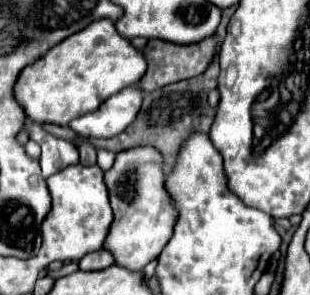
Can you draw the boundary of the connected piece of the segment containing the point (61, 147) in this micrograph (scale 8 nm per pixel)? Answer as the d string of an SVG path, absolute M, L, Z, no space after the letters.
M25 120L23 130L29 132L29 138L35 140L41 146L41 170L43 178L49 178L51 174L57 174L57 170L63 170L65 166L79 164L79 152L77 146L73 146L69 140L55 138L53 134L45 132L39 124Z

